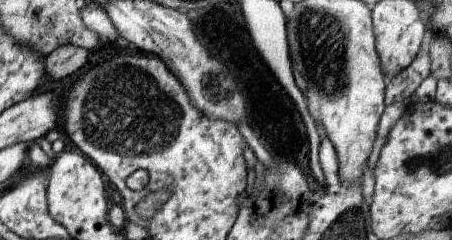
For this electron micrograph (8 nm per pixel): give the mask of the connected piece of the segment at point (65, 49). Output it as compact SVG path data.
M60 45L44 58L44 72L53 80L63 80L87 64L88 50L75 45Z

